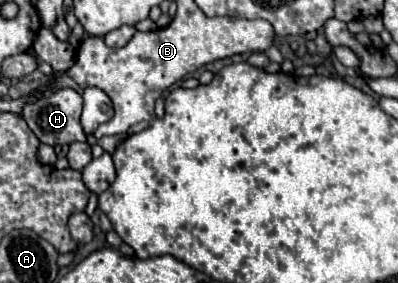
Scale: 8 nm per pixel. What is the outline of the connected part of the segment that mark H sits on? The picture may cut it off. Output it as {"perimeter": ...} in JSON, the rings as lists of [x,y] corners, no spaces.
{"perimeter":[[[58,88],[50,96],[42,96],[36,102],[28,102],[22,108],[24,120],[30,126],[30,130],[38,136],[42,144],[50,144],[50,146],[64,146],[76,140],[80,142],[86,140],[86,134],[80,126],[80,112],[82,112],[82,96],[72,88]]]}

